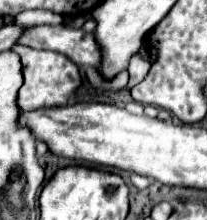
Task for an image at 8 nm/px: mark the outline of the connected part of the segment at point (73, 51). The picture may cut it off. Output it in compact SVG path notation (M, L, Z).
M33 25L31 29L23 31L23 35L17 39L17 45L63 53L75 65L99 65L99 49L95 45L95 37L93 33L83 33L81 29L63 25Z

